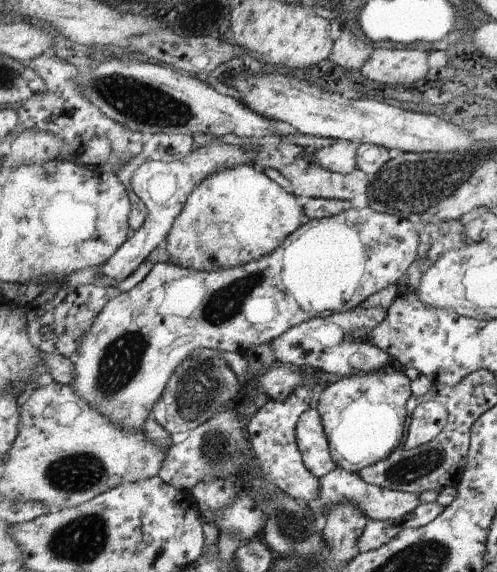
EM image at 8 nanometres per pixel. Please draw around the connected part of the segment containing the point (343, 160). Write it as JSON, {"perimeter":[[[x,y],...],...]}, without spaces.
{"perimeter":[[[339,139],[332,146],[314,151],[314,158],[324,168],[330,168],[330,170],[342,174],[350,174],[358,169],[356,155],[359,147],[356,148],[356,145],[355,142]]]}

